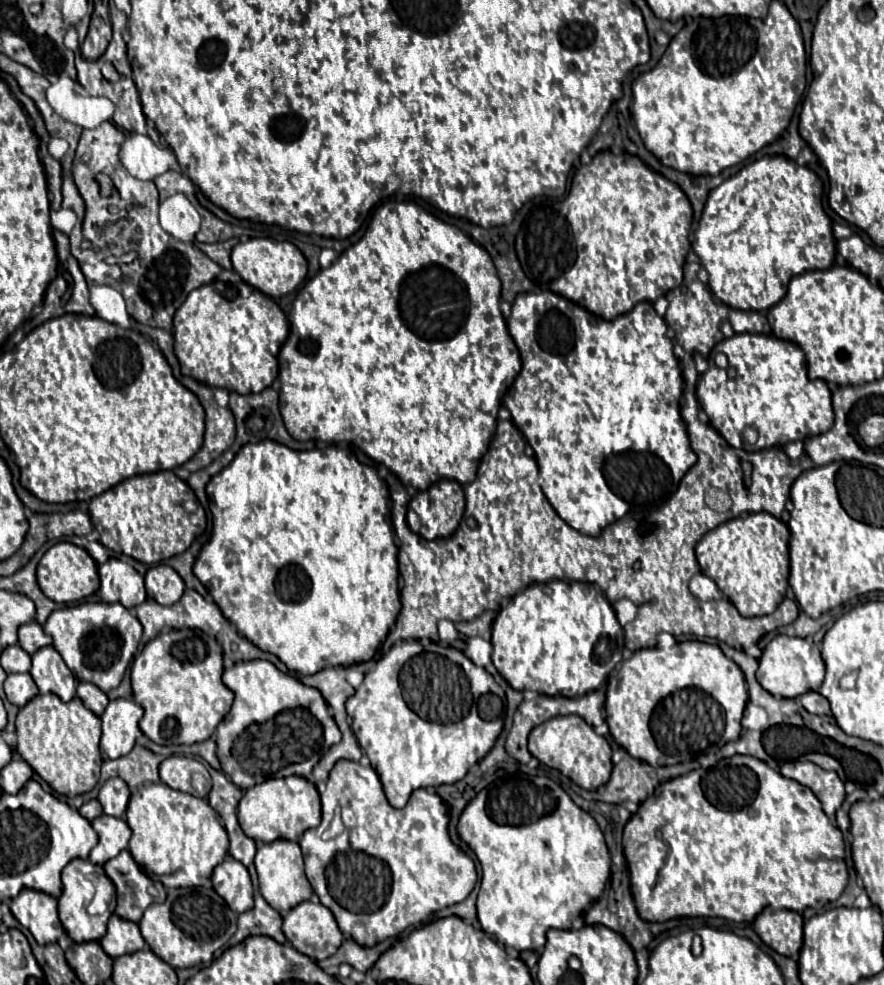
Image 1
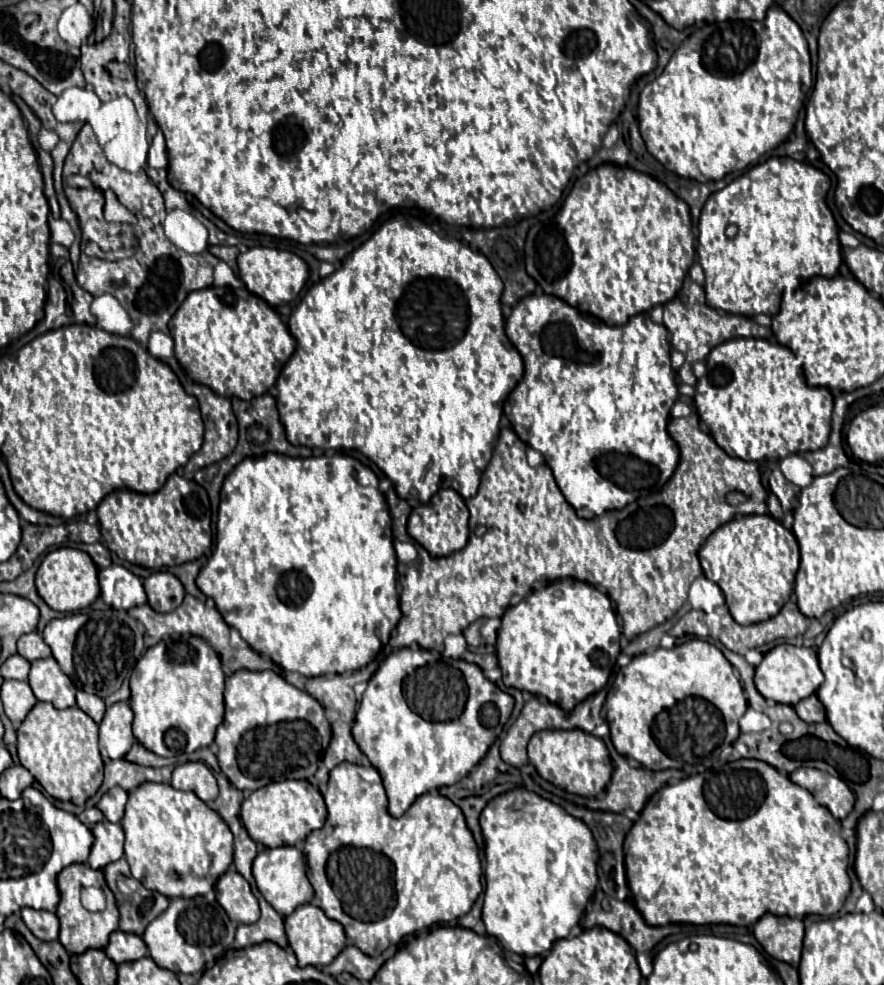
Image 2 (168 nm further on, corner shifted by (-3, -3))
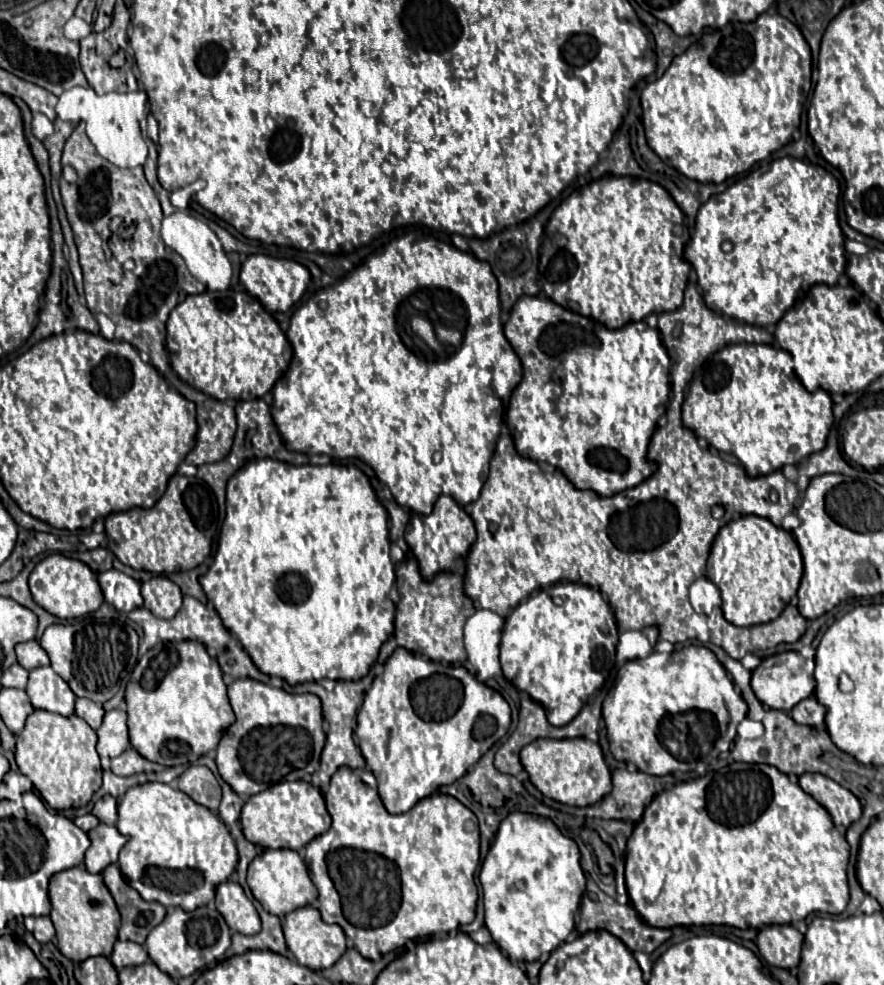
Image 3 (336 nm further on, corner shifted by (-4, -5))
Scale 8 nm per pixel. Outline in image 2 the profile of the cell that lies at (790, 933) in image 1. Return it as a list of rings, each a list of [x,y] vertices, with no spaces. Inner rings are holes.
[[[764,915],[754,925],[754,937],[770,957],[798,967],[804,939],[804,923],[800,919]]]

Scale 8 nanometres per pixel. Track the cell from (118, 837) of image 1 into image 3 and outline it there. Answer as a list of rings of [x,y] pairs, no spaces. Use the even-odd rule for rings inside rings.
[[[101,823],[89,831],[91,847],[85,853],[85,867],[91,873],[101,873],[107,865],[117,863],[119,849],[125,845],[125,837],[115,829],[115,825]]]

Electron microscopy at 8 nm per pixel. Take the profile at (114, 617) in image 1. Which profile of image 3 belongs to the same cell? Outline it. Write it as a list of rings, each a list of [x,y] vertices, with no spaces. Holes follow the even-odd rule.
[[[87,615],[71,623],[55,623],[45,629],[41,647],[51,657],[51,667],[61,675],[77,697],[87,697],[95,703],[109,701],[129,679],[137,663],[139,635],[129,623],[115,619],[97,619]]]

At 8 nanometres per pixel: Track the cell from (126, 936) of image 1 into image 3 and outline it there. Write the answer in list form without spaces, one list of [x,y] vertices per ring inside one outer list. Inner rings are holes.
[[[117,941],[111,953],[111,963],[115,969],[123,969],[129,965],[141,965],[149,959],[147,951],[143,945],[133,943],[133,941]]]

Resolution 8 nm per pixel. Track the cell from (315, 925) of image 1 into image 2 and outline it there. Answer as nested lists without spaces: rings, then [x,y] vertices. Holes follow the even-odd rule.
[[[300,905],[294,913],[290,913],[286,919],[286,937],[288,943],[298,959],[300,967],[312,965],[312,967],[324,967],[328,965],[344,947],[346,947],[346,937],[344,937],[344,929],[338,921],[332,921],[324,915],[324,911],[316,905]]]

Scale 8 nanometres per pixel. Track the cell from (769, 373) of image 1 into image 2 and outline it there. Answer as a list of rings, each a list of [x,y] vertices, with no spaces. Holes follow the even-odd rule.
[[[730,339],[718,345],[706,357],[706,373],[696,383],[694,407],[698,417],[710,429],[714,441],[734,457],[744,461],[780,461],[792,453],[806,453],[828,443],[834,397],[826,387],[808,387],[802,365],[796,355],[778,343],[766,339]]]

